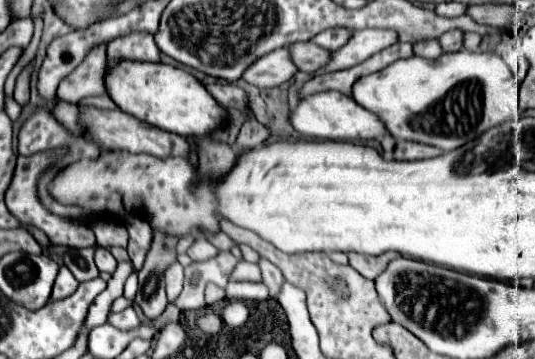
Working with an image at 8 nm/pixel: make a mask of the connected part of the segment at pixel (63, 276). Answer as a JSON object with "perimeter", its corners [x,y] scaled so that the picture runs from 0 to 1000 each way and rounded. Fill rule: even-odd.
{"perimeter":[[[118,738],[110,749],[110,766],[107,766],[107,783],[103,783],[103,799],[99,799],[99,822],[95,833],[118,833],[118,827],[129,827],[133,816],[140,816],[148,783],[136,772],[136,760]]]}

